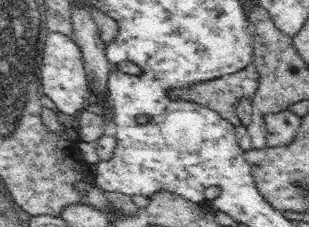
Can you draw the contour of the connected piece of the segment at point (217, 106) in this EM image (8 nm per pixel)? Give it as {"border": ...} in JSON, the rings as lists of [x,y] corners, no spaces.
{"border":[[[248,64],[241,72],[227,74],[223,78],[209,79],[205,83],[195,85],[190,91],[174,91],[173,95],[182,99],[195,101],[218,112],[237,128],[241,128],[237,115],[237,102],[246,97],[252,100],[258,85],[258,74],[255,65]]]}

